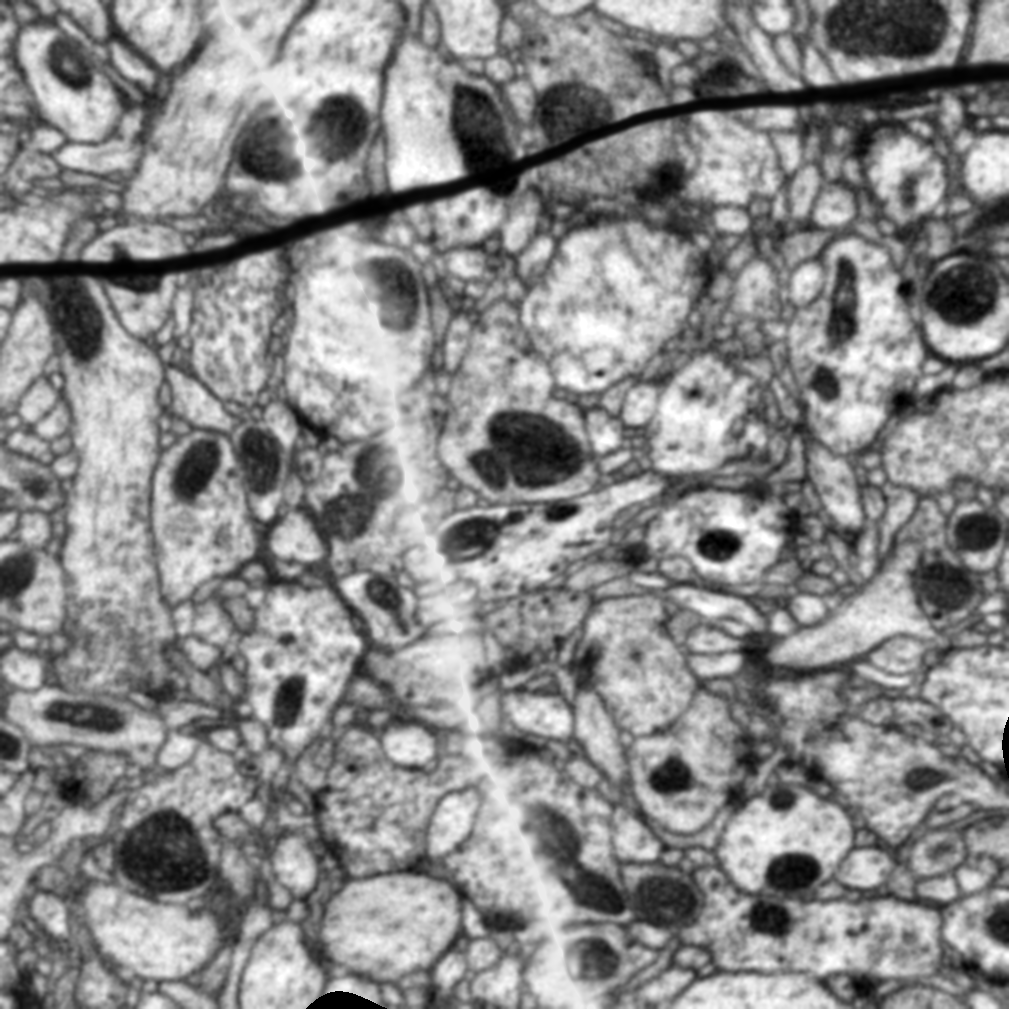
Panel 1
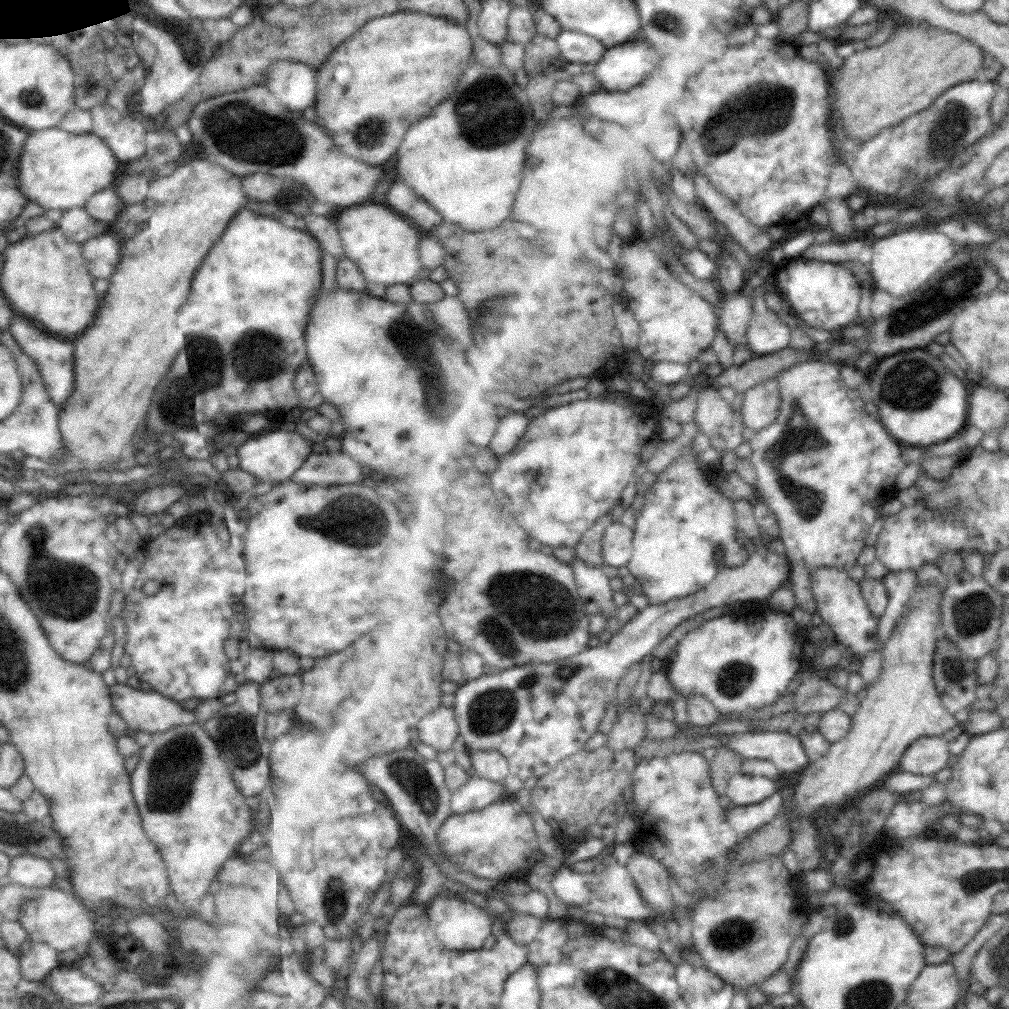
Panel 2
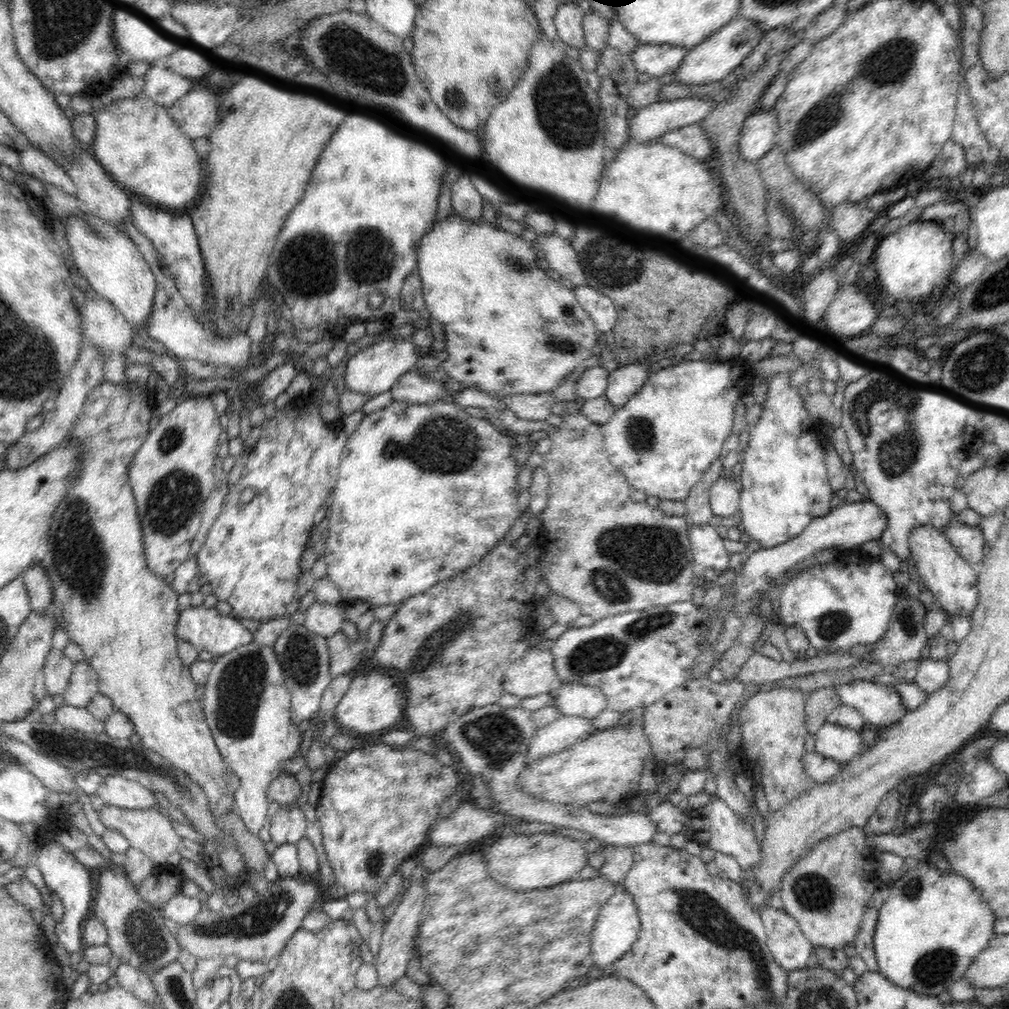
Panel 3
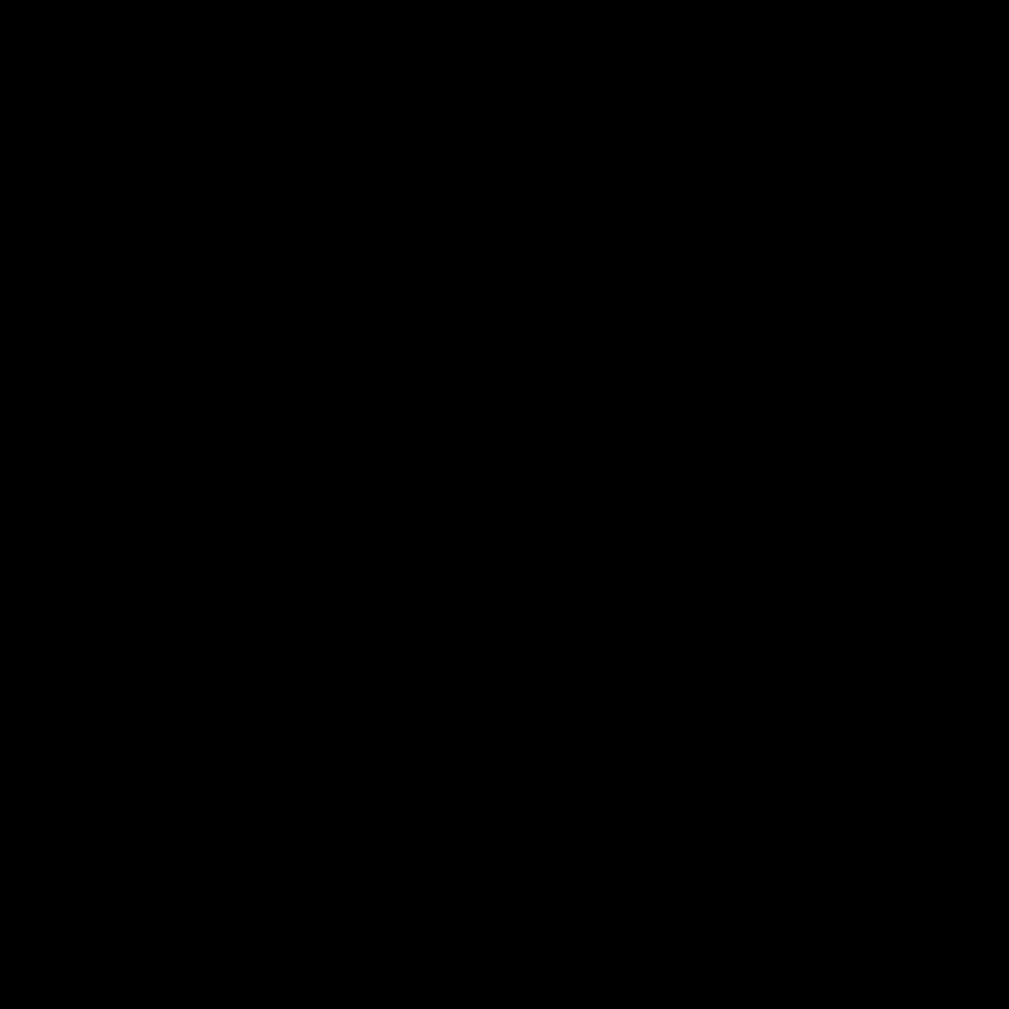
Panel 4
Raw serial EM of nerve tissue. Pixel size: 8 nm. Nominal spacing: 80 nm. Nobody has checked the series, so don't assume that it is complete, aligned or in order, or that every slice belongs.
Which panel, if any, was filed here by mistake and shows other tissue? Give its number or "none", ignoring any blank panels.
none

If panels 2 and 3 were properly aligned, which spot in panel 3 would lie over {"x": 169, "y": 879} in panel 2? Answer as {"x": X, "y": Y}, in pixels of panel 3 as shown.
{"x": 238, "y": 799}

